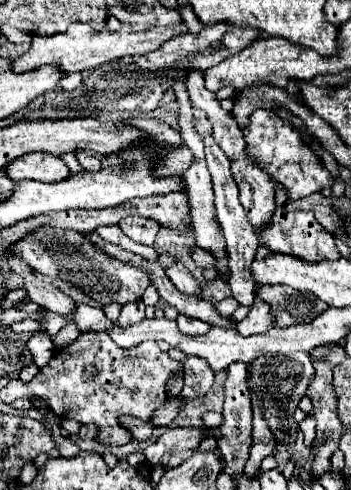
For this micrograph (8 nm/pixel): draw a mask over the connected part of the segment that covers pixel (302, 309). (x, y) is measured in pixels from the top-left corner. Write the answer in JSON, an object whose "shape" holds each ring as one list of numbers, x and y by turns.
{"shape":[[262,286,258,294,272,306,272,314,276,316,276,324,280,328,312,322,328,308,326,302,314,298,314,294,290,290,290,286]]}

